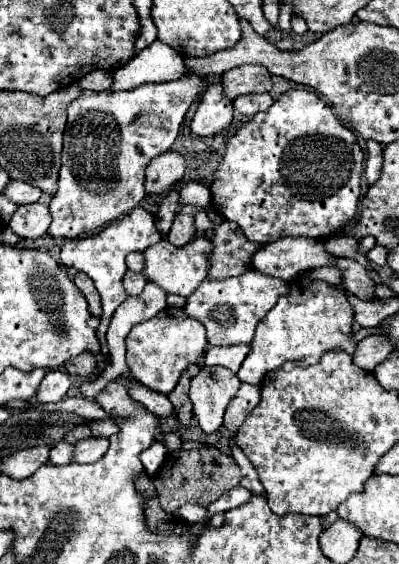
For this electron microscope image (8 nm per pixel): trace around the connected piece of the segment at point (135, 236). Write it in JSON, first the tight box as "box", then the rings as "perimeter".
{"box":[60,207,162,353],"perimeter":[[[134,207],[134,211],[130,215],[112,221],[98,235],[86,237],[86,239],[74,239],[74,241],[68,241],[62,247],[62,251],[60,251],[62,263],[66,267],[74,267],[74,269],[86,273],[94,281],[94,285],[96,285],[96,289],[98,289],[98,293],[102,297],[104,313],[100,317],[100,327],[98,327],[98,339],[102,343],[102,353],[108,353],[106,331],[108,331],[108,325],[110,325],[110,317],[112,317],[114,309],[120,303],[124,303],[124,299],[126,299],[126,291],[122,287],[122,277],[127,271],[126,255],[132,253],[132,251],[144,251],[146,247],[152,247],[160,239],[162,239],[162,235],[156,231],[154,217],[150,213],[146,213],[142,207]]]}

